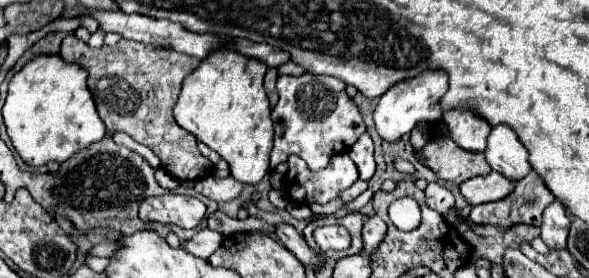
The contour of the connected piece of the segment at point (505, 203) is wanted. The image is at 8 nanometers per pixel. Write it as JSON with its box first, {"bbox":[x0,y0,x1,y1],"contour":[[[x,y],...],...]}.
{"bbox":[469,170,553,230],"contour":[[[531,170],[531,174],[515,184],[515,190],[509,196],[497,202],[473,206],[469,218],[473,224],[493,224],[501,230],[509,230],[515,224],[539,226],[543,210],[553,200],[549,188]]]}

